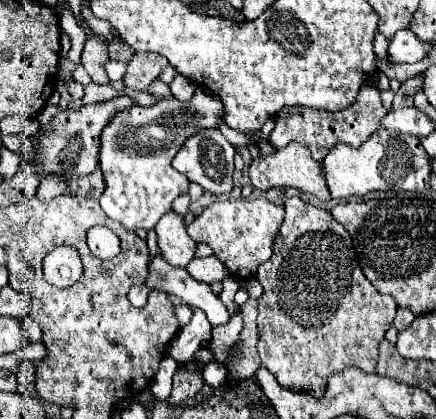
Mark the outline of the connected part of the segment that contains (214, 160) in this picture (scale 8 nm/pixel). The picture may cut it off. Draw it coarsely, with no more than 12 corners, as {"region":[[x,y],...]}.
{"region":[[221,131],[191,135],[173,167],[213,195],[227,195],[235,147]]}

